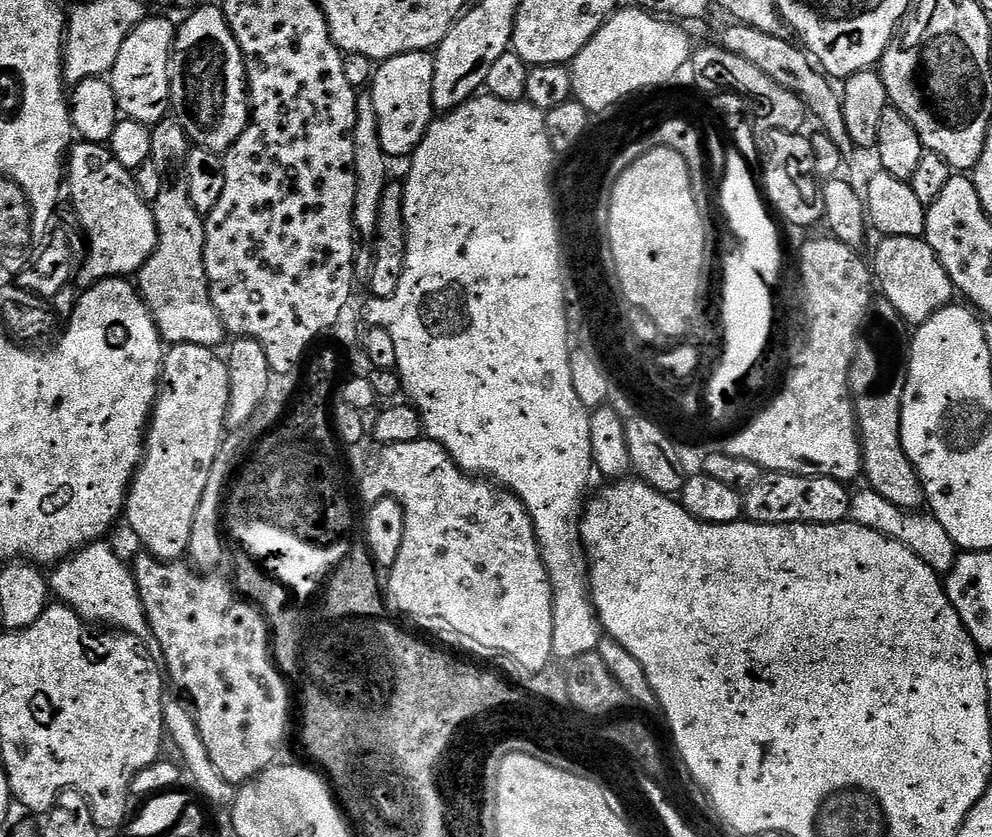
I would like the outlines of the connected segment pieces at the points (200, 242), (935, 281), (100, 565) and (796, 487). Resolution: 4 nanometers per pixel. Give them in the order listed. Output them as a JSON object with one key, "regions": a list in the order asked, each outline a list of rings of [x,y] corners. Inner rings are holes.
{"regions":[[[[165,118],[159,124],[151,125],[151,129],[151,163],[158,166],[160,177],[164,181],[162,190],[158,190],[158,198],[151,205],[156,219],[158,242],[154,254],[140,268],[138,291],[144,299],[144,305],[150,310],[165,345],[193,344],[216,350],[226,339],[226,333],[218,310],[214,310],[206,278],[205,217],[198,210],[194,210],[188,186],[182,182],[184,160],[190,151],[190,141],[186,130],[182,130],[175,118]]],[[[886,236],[879,242],[881,244],[870,259],[870,268],[879,291],[880,288],[884,291],[881,292],[883,299],[888,300],[894,310],[898,310],[900,320],[905,325],[925,324],[938,310],[953,303],[954,289],[950,274],[946,274],[942,262],[938,262],[927,240]]],[[[93,542],[72,553],[50,572],[50,592],[59,603],[73,608],[83,620],[112,630],[130,632],[143,637],[149,631],[148,619],[144,616],[142,598],[132,577],[131,567],[108,542]]],[[[764,472],[750,486],[750,490],[743,493],[744,516],[753,524],[839,524],[848,520],[848,511],[852,501],[852,492],[845,481],[826,478],[825,476],[803,476],[789,472]]]]}

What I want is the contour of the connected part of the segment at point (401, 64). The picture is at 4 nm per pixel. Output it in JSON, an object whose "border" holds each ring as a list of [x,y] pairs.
{"border":[[[431,51],[407,52],[383,61],[372,80],[372,105],[378,120],[378,138],[382,138],[382,150],[389,158],[411,157],[424,138],[424,131],[434,119],[432,107],[432,79],[434,56]]]}

